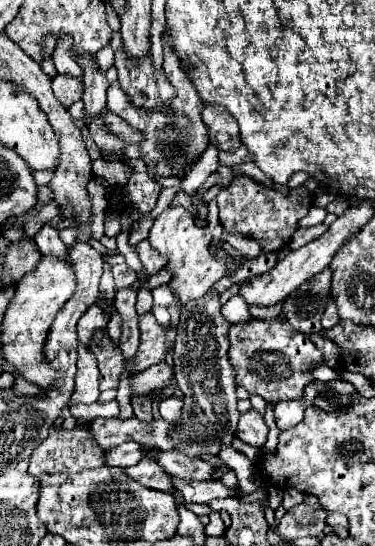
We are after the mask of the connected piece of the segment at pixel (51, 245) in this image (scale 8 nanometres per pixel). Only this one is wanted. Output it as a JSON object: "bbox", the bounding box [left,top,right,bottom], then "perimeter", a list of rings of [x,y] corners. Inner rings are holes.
{"bbox":[34,224,66,256],"perimeter":[[[44,224],[44,226],[38,230],[38,234],[34,236],[34,240],[36,240],[36,244],[38,244],[38,248],[40,248],[42,254],[58,256],[58,254],[64,254],[64,252],[66,252],[66,246],[64,246],[64,242],[60,240],[58,230],[56,230],[54,226],[50,226],[50,224]]]}

